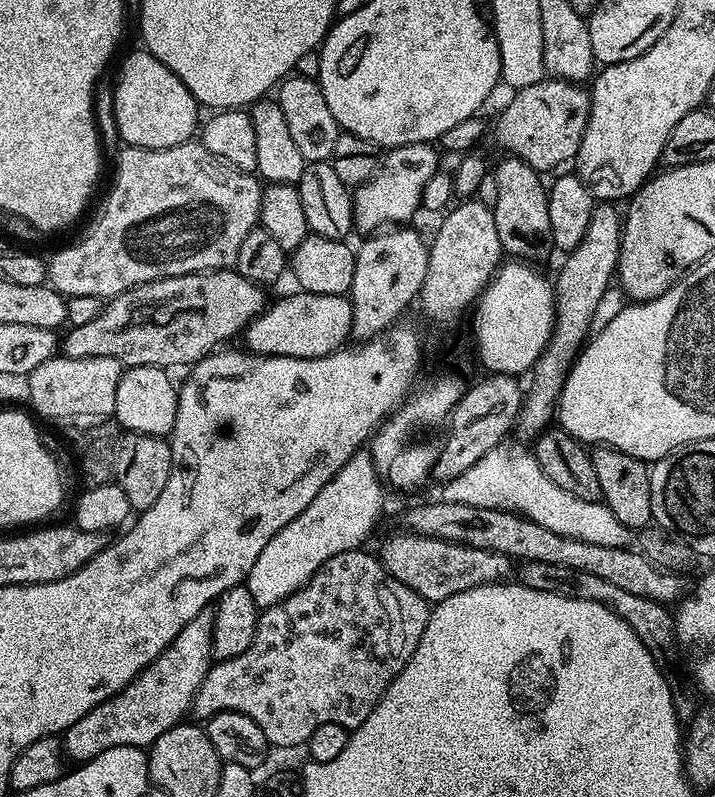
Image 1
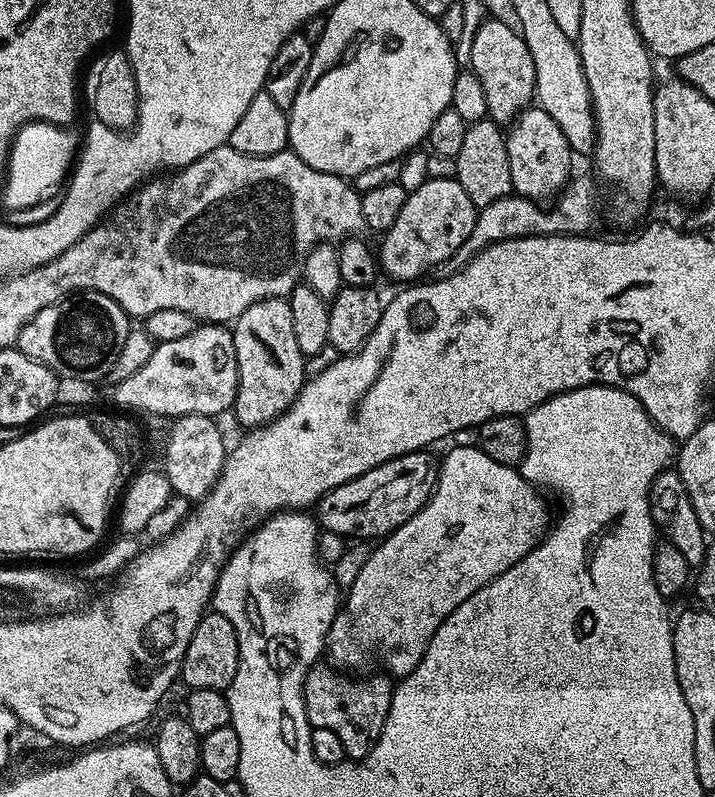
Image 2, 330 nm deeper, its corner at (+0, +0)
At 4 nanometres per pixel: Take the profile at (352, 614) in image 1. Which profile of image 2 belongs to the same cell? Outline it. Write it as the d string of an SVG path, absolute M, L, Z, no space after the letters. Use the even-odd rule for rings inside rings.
M327 663L319 664L308 669L302 689L308 722L313 728L338 734L338 738L342 738L344 755L349 761L364 760L382 734L392 701L393 681L384 674L368 674L357 678Z

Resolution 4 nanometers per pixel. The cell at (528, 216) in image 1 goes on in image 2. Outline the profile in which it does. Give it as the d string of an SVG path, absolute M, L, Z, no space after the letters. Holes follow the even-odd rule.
M486 19L474 35L470 70L478 75L485 91L487 119L501 126L511 125L512 121L531 105L535 97L537 75L534 71L534 58L530 55L524 37L511 24L502 20Z

